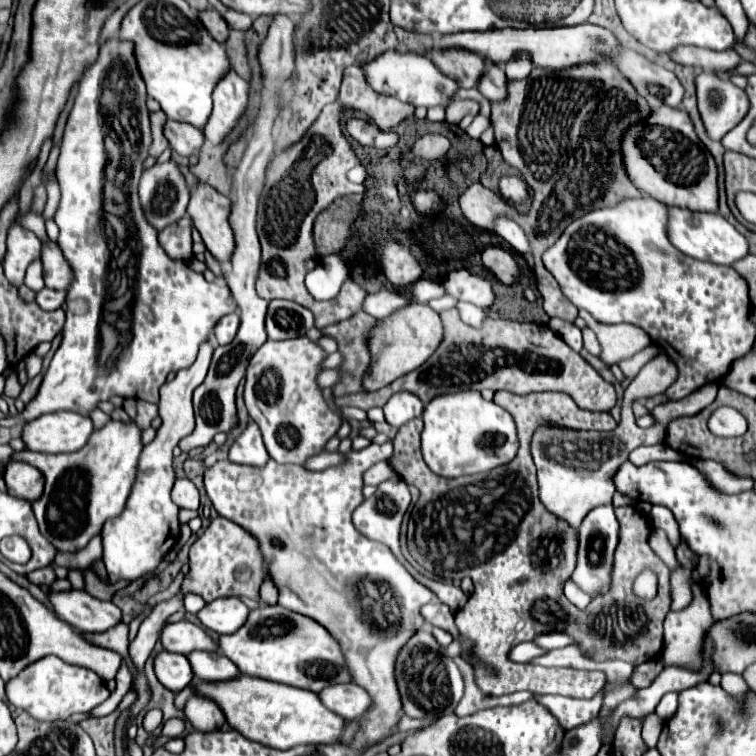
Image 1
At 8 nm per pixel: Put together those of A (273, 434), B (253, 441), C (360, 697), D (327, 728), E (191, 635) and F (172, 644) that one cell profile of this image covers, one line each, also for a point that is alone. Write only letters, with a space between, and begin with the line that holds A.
A
B
C
D
E F

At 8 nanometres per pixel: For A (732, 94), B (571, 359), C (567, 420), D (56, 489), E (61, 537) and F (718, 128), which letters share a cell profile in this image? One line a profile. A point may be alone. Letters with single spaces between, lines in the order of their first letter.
A F
B
C
D E

